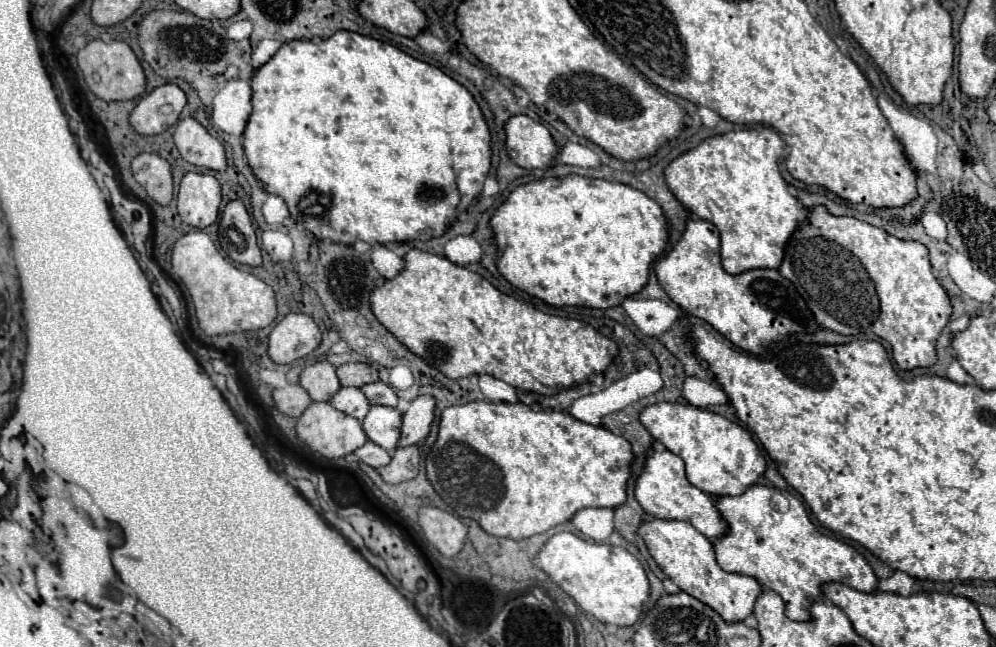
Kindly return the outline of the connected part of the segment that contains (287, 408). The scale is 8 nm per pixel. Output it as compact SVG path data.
M288 384L286 388L274 390L274 402L276 402L278 410L284 412L286 416L298 418L298 414L302 414L302 410L306 410L306 406L310 406L312 398L306 394L306 390L302 390L302 386Z

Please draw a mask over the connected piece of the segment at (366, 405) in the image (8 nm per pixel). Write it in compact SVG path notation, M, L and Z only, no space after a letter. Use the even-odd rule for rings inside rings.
M340 388L330 402L334 408L338 408L338 410L342 410L358 420L362 420L370 410L370 402L362 394L360 388Z

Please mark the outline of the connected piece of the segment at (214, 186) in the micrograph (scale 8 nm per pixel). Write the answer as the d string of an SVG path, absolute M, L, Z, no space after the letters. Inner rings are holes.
M188 172L178 190L178 214L196 228L206 228L216 222L220 208L220 184L210 174Z

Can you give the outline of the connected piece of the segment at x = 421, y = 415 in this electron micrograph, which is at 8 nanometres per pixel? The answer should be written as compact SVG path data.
M418 396L410 404L408 412L404 414L402 438L398 446L414 446L428 436L430 426L434 422L434 408L436 408L434 396Z

